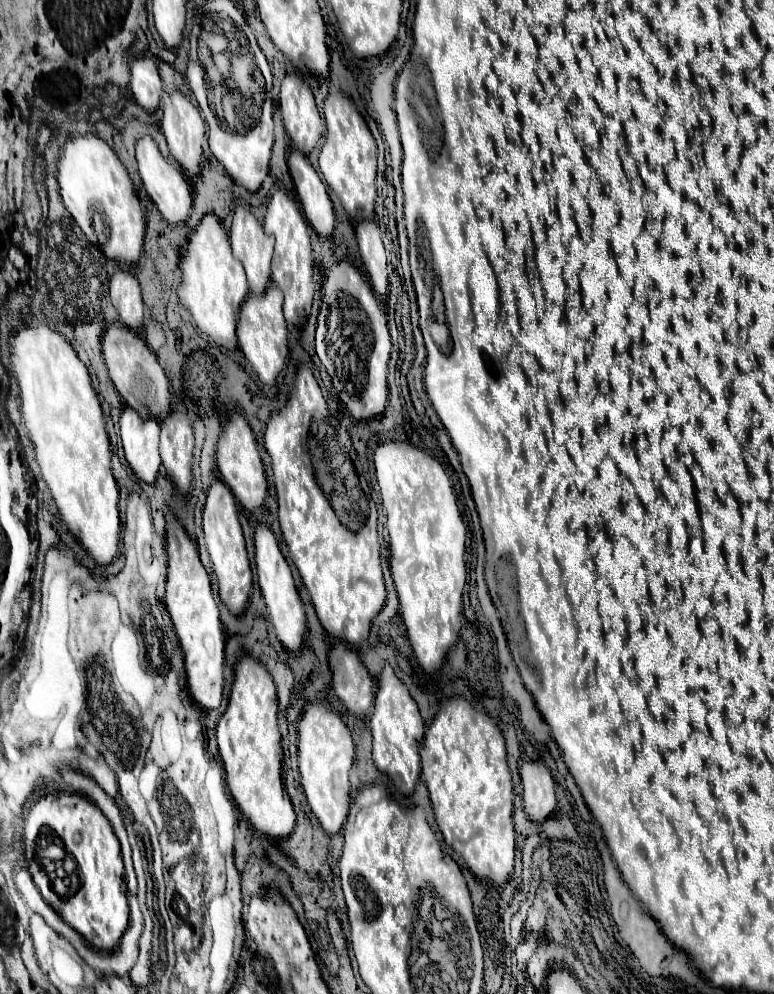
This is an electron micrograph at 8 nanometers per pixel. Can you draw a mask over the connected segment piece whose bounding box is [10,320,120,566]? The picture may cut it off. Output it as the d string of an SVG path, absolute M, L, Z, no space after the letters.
M38 320L10 338L10 362L20 386L20 412L26 428L30 430L30 440L34 442L36 460L40 464L42 476L52 492L56 508L62 520L68 524L68 530L80 540L86 552L94 558L96 564L106 566L118 556L120 540L120 516L118 516L118 486L110 470L112 448L104 428L104 416L98 402L98 396L90 384L90 374L80 362L70 342L48 328L44 320Z

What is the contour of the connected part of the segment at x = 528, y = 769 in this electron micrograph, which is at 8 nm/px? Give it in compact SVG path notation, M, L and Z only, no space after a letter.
M524 762L520 768L524 812L532 822L544 822L556 812L556 782L544 762Z

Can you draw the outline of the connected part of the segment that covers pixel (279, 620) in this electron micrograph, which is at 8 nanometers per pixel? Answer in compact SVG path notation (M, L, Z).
M258 526L256 534L254 534L254 548L256 548L258 584L260 584L266 608L268 608L268 616L270 616L270 620L274 624L274 630L276 630L276 638L282 642L282 646L288 652L294 654L294 652L298 652L302 648L302 642L304 642L306 614L304 614L304 606L302 606L302 600L298 596L298 590L294 586L294 578L292 578L290 566L288 566L286 558L282 556L282 552L278 548L278 540L272 534L270 528Z

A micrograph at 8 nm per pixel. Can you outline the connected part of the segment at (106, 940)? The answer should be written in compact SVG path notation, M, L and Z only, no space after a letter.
M60 794L60 796L46 796L40 798L28 812L26 818L26 854L28 854L28 866L30 866L30 840L34 840L42 826L52 828L58 838L64 842L66 852L74 856L78 862L78 872L82 876L82 884L76 890L74 896L48 896L46 902L66 920L68 926L72 926L78 934L84 936L86 942L90 942L94 948L100 950L112 950L120 944L120 938L124 930L128 928L128 900L126 900L126 888L124 884L124 864L120 854L120 844L116 834L112 832L110 822L102 814L100 808L96 808L92 802L84 800L80 794Z

